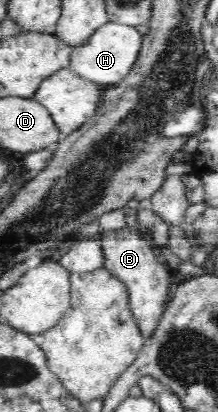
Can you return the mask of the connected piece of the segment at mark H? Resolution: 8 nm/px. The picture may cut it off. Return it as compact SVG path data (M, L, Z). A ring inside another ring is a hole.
M109 21L94 29L90 36L80 44L70 45L70 62L68 68L83 79L88 79L101 87L106 84L118 83L130 66L134 64L140 48L143 35L135 26L128 24L114 23Z

